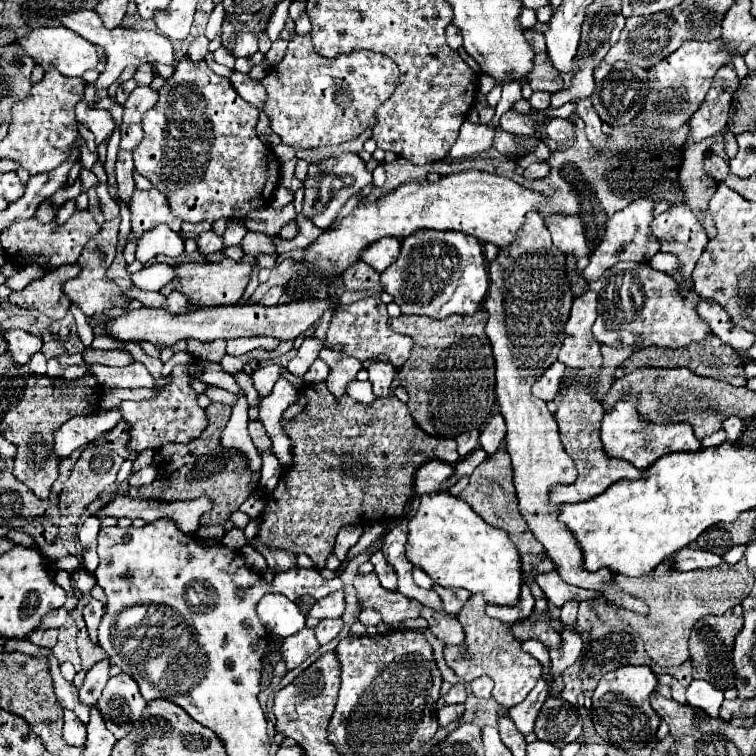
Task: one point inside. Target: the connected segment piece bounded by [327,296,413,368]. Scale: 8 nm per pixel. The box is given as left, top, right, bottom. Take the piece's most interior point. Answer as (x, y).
(363, 328)

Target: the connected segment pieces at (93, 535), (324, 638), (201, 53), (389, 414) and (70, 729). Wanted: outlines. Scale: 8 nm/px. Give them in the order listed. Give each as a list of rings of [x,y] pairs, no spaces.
[[[89,516],[79,530],[83,564],[89,572],[95,572],[95,568],[99,564],[99,556],[97,556],[97,532],[99,532],[99,528],[101,528],[101,520],[95,516]]]
[[[341,618],[321,620],[321,622],[317,624],[317,628],[315,628],[317,642],[319,642],[319,644],[327,644],[327,642],[331,642],[341,630],[343,630],[343,620],[341,620]]]
[[[199,36],[199,38],[195,38],[195,40],[191,42],[189,50],[187,50],[187,58],[189,58],[189,60],[193,60],[193,62],[201,62],[201,60],[205,60],[209,42],[210,41],[207,40],[206,36]]]
[[[325,382],[321,384],[309,384],[305,386],[301,392],[299,392],[299,398],[293,406],[289,406],[285,412],[283,412],[283,420],[281,420],[285,432],[289,434],[289,438],[293,440],[293,466],[283,472],[277,488],[273,492],[267,494],[267,502],[265,502],[265,510],[263,514],[259,516],[261,518],[261,530],[259,530],[259,540],[271,548],[283,548],[283,550],[289,550],[293,554],[307,554],[313,562],[313,566],[317,570],[323,570],[325,568],[325,562],[327,562],[327,556],[331,554],[333,550],[333,542],[335,542],[335,536],[339,532],[339,528],[347,526],[347,524],[365,524],[365,522],[373,522],[373,520],[381,520],[381,518],[401,518],[405,514],[405,506],[407,502],[411,500],[411,480],[413,480],[413,474],[417,472],[417,468],[421,464],[425,464],[427,460],[443,460],[443,462],[457,462],[459,460],[459,454],[457,454],[457,444],[455,440],[451,438],[433,438],[429,434],[425,434],[413,420],[413,416],[407,412],[407,404],[399,402],[395,396],[391,396],[389,400],[375,400],[371,404],[361,404],[357,400],[353,400],[351,396],[343,396],[343,400],[335,400],[327,388]]]
[[[65,710],[65,726],[63,726],[63,738],[73,746],[85,744],[85,724],[77,718],[75,712]]]

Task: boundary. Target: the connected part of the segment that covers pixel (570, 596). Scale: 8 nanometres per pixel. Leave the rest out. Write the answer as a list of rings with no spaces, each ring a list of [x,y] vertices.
[[[551,570],[551,572],[547,572],[547,574],[539,574],[539,576],[535,578],[535,582],[537,582],[539,588],[543,590],[545,598],[547,598],[553,606],[559,606],[559,608],[561,608],[565,602],[571,602],[571,600],[581,602],[581,600],[597,598],[597,596],[599,596],[597,592],[585,592],[583,588],[575,588],[575,586],[565,584],[555,570]]]

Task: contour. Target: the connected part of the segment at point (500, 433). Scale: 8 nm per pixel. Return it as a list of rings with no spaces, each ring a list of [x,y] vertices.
[[[495,414],[481,432],[481,448],[491,456],[497,452],[503,438],[505,438],[505,420],[501,414]]]

